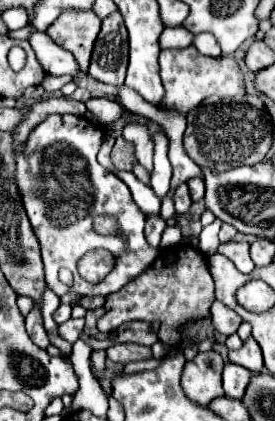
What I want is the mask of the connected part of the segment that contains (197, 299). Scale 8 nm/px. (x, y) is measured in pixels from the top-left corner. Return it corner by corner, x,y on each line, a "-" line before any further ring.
178,243
174,247
162,249
156,261
142,275
138,275
138,279
132,279
122,289
105,297
103,307
107,311
98,319
98,329
102,333
110,333
126,321
158,321
160,341
178,345
180,327
210,317
212,301
214,281
208,269
206,255
192,245

